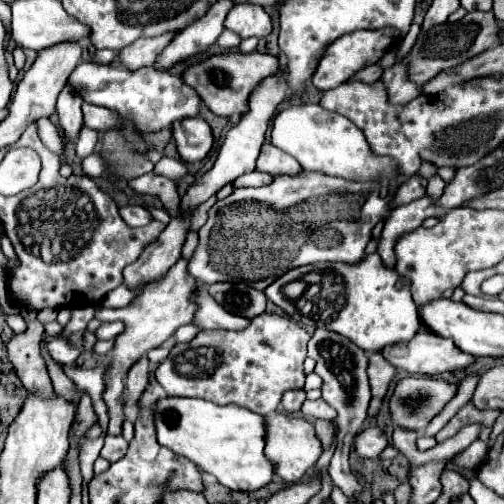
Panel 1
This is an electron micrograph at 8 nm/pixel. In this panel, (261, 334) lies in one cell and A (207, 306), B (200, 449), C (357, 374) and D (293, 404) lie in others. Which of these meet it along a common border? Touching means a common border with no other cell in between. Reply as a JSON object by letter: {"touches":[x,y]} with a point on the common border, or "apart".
{"A":{"touches":[228,329]},"B":{"touches":[218,404]},"C":{"touches":[307,344]},"D":{"touches":[286,391]}}

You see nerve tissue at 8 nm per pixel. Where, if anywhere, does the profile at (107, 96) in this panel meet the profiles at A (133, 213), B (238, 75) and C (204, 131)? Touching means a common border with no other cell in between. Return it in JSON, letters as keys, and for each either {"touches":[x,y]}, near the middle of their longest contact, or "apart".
{"A":"apart","B":{"touches":[191,88]},"C":{"touches":[183,118]}}

